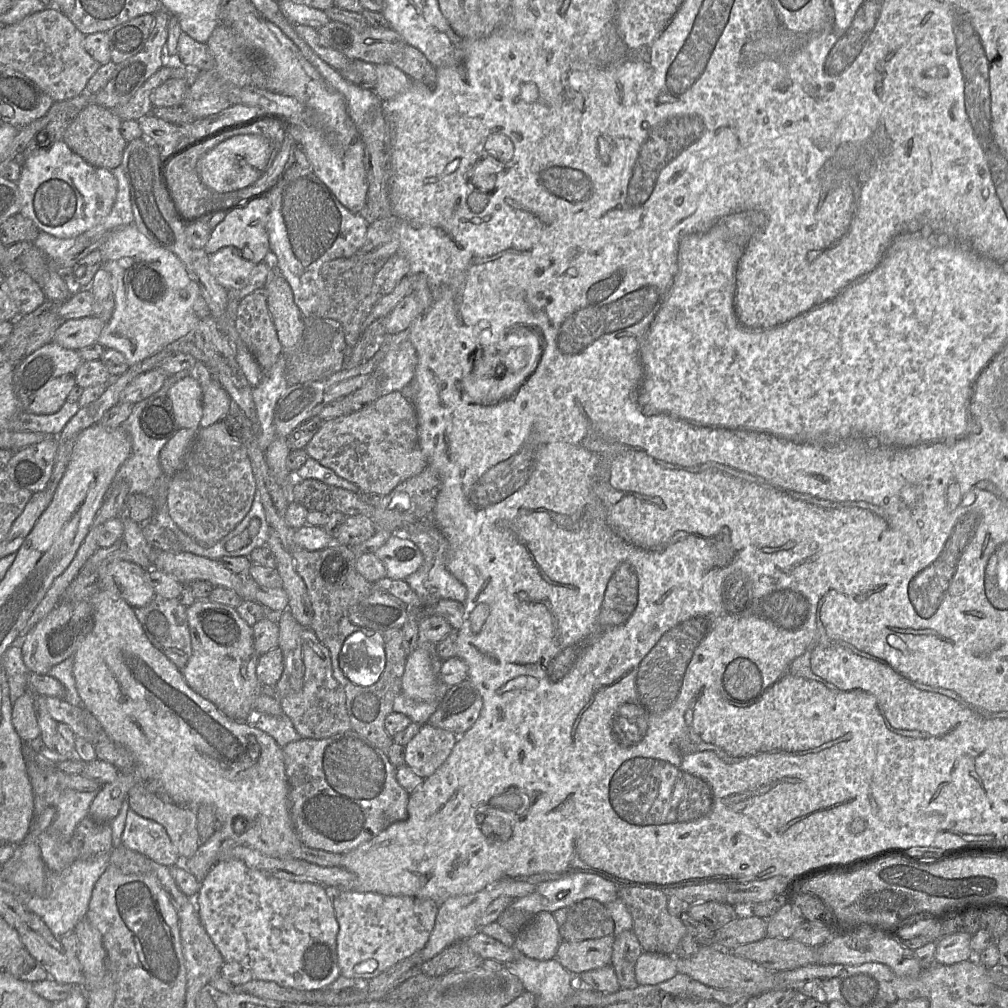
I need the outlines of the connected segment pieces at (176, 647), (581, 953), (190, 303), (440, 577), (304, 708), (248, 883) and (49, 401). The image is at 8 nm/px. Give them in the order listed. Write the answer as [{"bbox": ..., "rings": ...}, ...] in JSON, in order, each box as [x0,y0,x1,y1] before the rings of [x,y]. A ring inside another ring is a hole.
[{"bbox":[133,597,192,670],"rings":[[[155,597],[148,605],[133,608],[148,640],[178,669],[182,670],[192,655],[190,632],[187,622],[187,607],[178,598],[164,599]]]},{"bbox":[555,936,615,975],"rings":[[[615,936],[567,942],[562,940],[555,959],[573,975],[611,964]]]},{"bbox":[97,224,211,366],"rings":[[[134,224],[110,233],[99,250],[102,267],[110,275],[115,307],[97,343],[122,353],[129,366],[143,361],[184,336],[192,335],[200,320],[211,315],[199,286],[189,277],[183,262],[172,252],[149,240]],[[182,290],[187,292],[187,297],[183,298],[180,295]]]},{"bbox":[392,525,467,604],"rings":[[[434,525],[426,529],[424,532],[397,532],[392,535],[397,535],[400,538],[411,540],[422,553],[422,563],[420,567],[412,574],[408,575],[404,580],[416,592],[424,604],[434,604],[441,599],[451,599],[464,603],[466,600],[467,589],[458,579],[456,579],[446,568],[446,557],[448,551],[448,542],[442,535],[440,530]]]},{"bbox":[278,627,350,739],"rings":[[[303,627],[301,644],[304,663],[303,687],[296,694],[278,698],[283,712],[291,719],[302,738],[323,739],[350,731],[345,692],[333,676],[329,650],[310,628]]]},{"bbox":[194,858,341,990],"rings":[[[228,858],[220,859],[208,872],[194,901],[200,920],[223,960],[247,967],[254,979],[297,990],[321,990],[341,976],[337,958],[339,925],[329,889],[276,878],[247,867],[239,859]]]},{"bbox":[13,342,82,415],"rings":[[[54,342],[42,346],[26,357],[16,365],[13,375],[13,388],[20,411],[38,415],[59,411],[76,385],[76,371],[82,362],[77,351],[65,349]]]}]

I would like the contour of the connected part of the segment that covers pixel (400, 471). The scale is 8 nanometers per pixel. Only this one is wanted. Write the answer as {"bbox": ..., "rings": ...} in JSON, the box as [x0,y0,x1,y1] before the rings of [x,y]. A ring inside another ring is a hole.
{"bbox":[305,392,428,495],"rings":[[[400,392],[380,396],[362,411],[326,420],[305,451],[337,476],[358,486],[365,495],[387,495],[428,465],[419,443],[414,405]]]}

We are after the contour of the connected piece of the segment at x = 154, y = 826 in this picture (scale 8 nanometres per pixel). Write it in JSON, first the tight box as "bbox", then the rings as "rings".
{"bbox":[121,809,182,867],"rings":[[[131,809],[126,816],[121,845],[167,867],[182,861],[165,828]]]}

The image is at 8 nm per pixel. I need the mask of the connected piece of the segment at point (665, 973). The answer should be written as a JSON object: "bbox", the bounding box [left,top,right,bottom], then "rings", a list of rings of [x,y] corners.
{"bbox":[635,951,677,986],"rings":[[[643,951],[635,966],[635,977],[640,986],[659,984],[677,974],[676,959],[673,955]]]}

